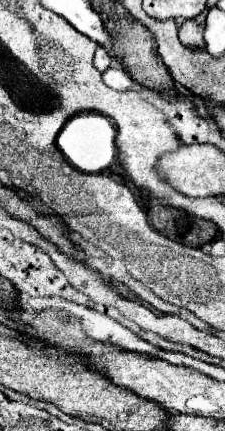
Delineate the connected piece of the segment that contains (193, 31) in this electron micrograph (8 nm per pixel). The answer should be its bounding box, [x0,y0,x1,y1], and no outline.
[179,19,205,47]

